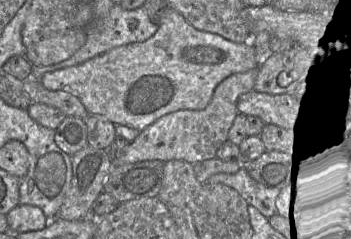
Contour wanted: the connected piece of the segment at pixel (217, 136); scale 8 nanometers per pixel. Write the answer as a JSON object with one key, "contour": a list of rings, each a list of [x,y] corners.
{"contour":[[[258,67],[225,78],[215,88],[210,103],[202,110],[178,110],[169,113],[140,131],[113,166],[123,166],[146,160],[184,160],[197,164],[215,158],[219,148],[228,140],[230,128],[239,113],[238,99],[254,89]]]}

